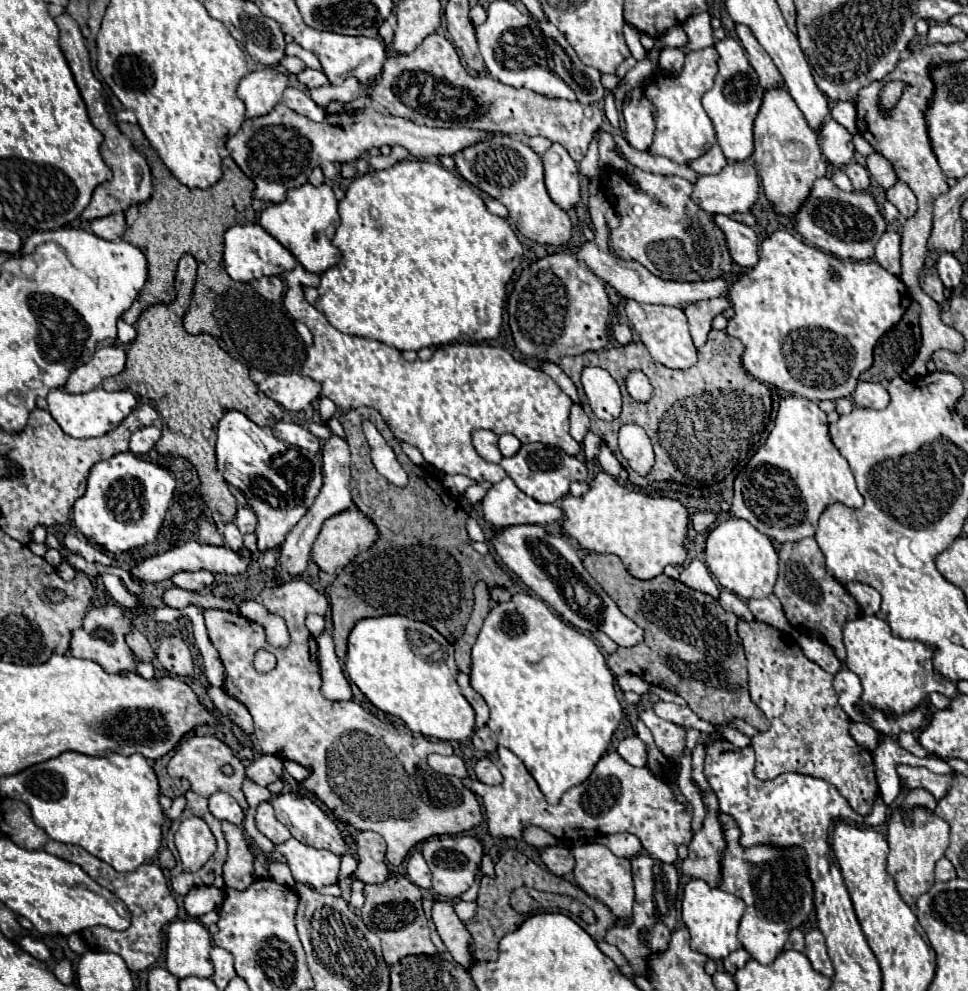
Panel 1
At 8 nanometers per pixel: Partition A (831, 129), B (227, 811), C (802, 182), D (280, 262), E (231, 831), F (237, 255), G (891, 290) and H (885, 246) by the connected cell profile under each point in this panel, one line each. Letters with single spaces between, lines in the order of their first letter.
A
B
C
D F
E
G
H

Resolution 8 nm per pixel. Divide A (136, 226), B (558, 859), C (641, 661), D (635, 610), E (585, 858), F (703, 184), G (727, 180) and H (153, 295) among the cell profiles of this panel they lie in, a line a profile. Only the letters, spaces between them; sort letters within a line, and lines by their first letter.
A H
B
C D
E
F G

